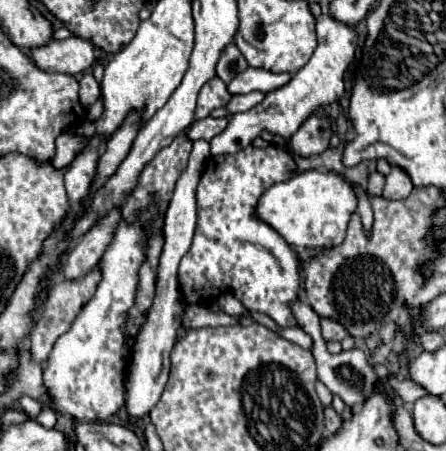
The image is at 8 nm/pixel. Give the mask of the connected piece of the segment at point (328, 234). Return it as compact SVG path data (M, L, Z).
M309 169L269 187L257 205L257 217L271 225L293 247L337 247L343 243L351 215L357 211L357 191L335 171Z

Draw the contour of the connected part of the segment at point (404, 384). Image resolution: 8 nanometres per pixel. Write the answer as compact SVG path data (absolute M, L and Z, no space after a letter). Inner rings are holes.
M407 377L397 379L397 383L395 383L393 387L397 389L397 393L399 393L407 403L413 403L415 399L419 399L419 397L425 395L425 389L423 389L423 387L417 387L417 383L413 383L413 381L407 379Z

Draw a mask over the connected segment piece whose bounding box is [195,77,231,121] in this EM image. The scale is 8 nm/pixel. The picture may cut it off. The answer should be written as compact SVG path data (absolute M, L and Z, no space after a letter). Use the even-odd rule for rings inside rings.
M213 77L211 81L207 81L199 93L197 99L197 111L195 111L195 121L205 119L213 109L217 107L225 107L231 101L231 95L227 91L227 85L219 79Z

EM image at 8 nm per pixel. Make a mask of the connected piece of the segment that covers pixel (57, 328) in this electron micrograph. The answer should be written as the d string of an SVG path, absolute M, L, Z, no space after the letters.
M95 267L93 271L89 271L89 275L85 275L85 279L61 279L59 283L55 283L49 291L49 297L43 305L43 313L39 315L37 325L31 329L31 355L37 363L45 363L53 351L53 343L65 333L69 331L69 327L73 325L73 319L79 315L81 307L93 297L93 291L97 291L97 283L101 283L101 269Z

